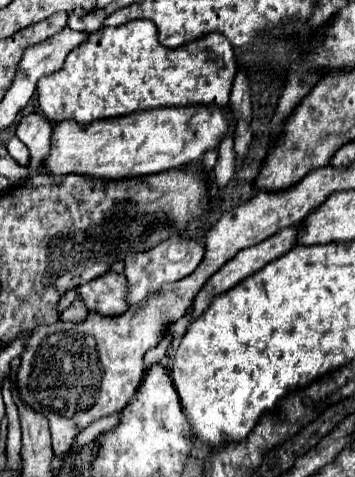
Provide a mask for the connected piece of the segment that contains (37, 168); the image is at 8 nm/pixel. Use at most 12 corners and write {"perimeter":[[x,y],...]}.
{"perimeter":[[34,112],[16,136],[30,148],[28,174],[42,172],[52,124]]}

